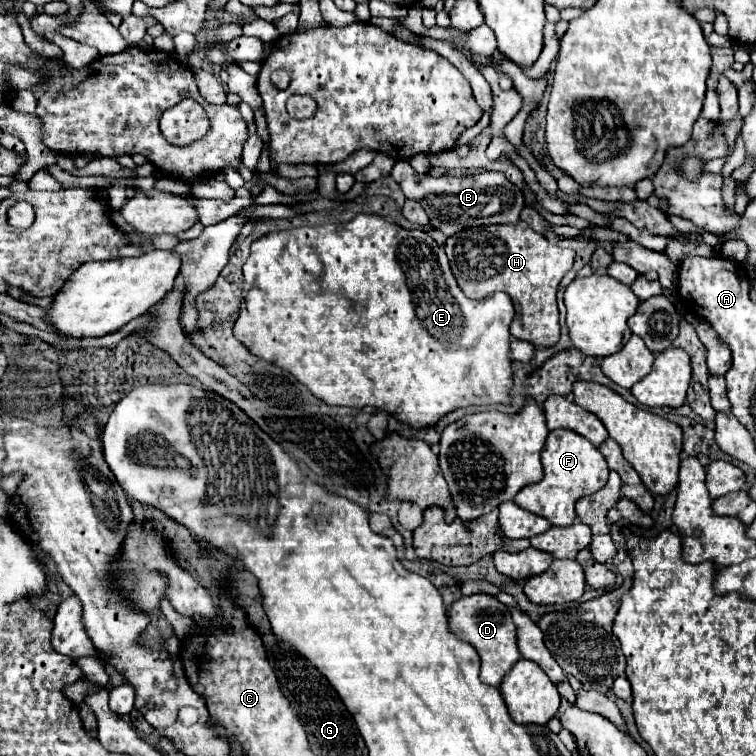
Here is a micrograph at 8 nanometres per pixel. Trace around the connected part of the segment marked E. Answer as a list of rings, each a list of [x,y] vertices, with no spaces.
[[[359,214],[351,222],[343,225],[319,224],[293,228],[287,232],[271,232],[261,236],[251,244],[251,254],[243,264],[243,300],[239,318],[235,322],[235,336],[259,358],[273,362],[275,366],[291,372],[303,386],[311,390],[313,396],[331,406],[375,406],[391,414],[399,414],[397,420],[407,422],[415,428],[433,426],[441,416],[455,408],[465,406],[487,406],[509,402],[511,388],[511,360],[509,360],[509,324],[513,318],[513,302],[505,292],[487,296],[485,300],[469,300],[457,286],[445,250],[425,232],[425,230],[407,230],[381,218],[379,214]]]

